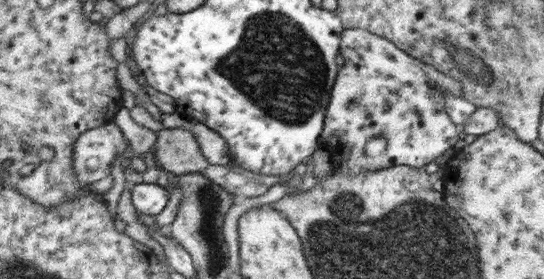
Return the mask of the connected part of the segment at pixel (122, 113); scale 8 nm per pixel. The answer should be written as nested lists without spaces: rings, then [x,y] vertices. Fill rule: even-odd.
[[[127,107],[117,110],[113,121],[123,132],[126,140],[129,140],[131,155],[143,154],[152,151],[156,141],[156,134],[152,130],[147,130],[131,120],[129,109]]]

